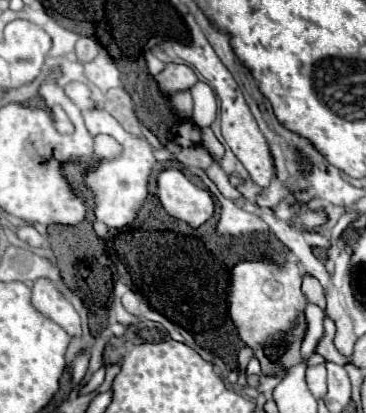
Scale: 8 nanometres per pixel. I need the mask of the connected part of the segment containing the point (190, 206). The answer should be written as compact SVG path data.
M167 168L159 174L157 194L163 208L173 218L187 222L193 228L207 222L215 212L211 194L191 184L189 178L177 168Z

